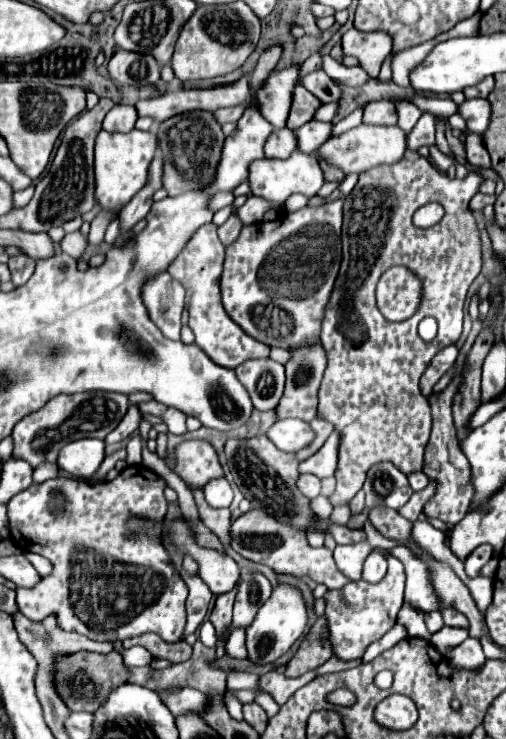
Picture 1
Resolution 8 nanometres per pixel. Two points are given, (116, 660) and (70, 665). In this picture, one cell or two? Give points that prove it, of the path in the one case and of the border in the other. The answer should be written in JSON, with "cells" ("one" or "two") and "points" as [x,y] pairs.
{"cells":"one","points":[[93,666]]}

